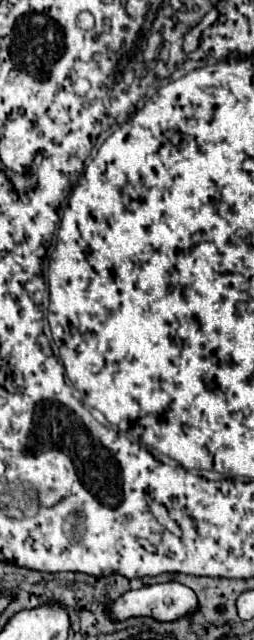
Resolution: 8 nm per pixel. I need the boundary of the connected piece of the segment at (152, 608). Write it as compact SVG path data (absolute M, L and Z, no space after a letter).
M179 582L153 584L141 590L131 590L107 608L113 620L125 620L131 616L151 616L161 622L177 620L187 612L195 612L195 592Z

